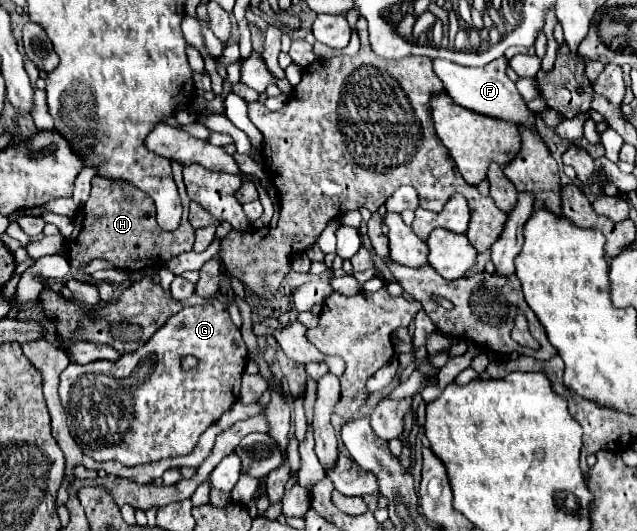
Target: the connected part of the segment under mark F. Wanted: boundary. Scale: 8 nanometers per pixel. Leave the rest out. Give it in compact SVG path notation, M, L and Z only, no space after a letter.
M498 58L490 64L486 64L484 68L466 68L466 66L448 62L448 60L434 60L436 76L444 82L446 92L458 106L474 110L484 116L494 116L498 120L510 120L516 126L530 128L530 130L538 132L536 114L528 110L526 102L522 100L522 96L516 90L516 84L506 76L506 68L508 68L506 58Z

